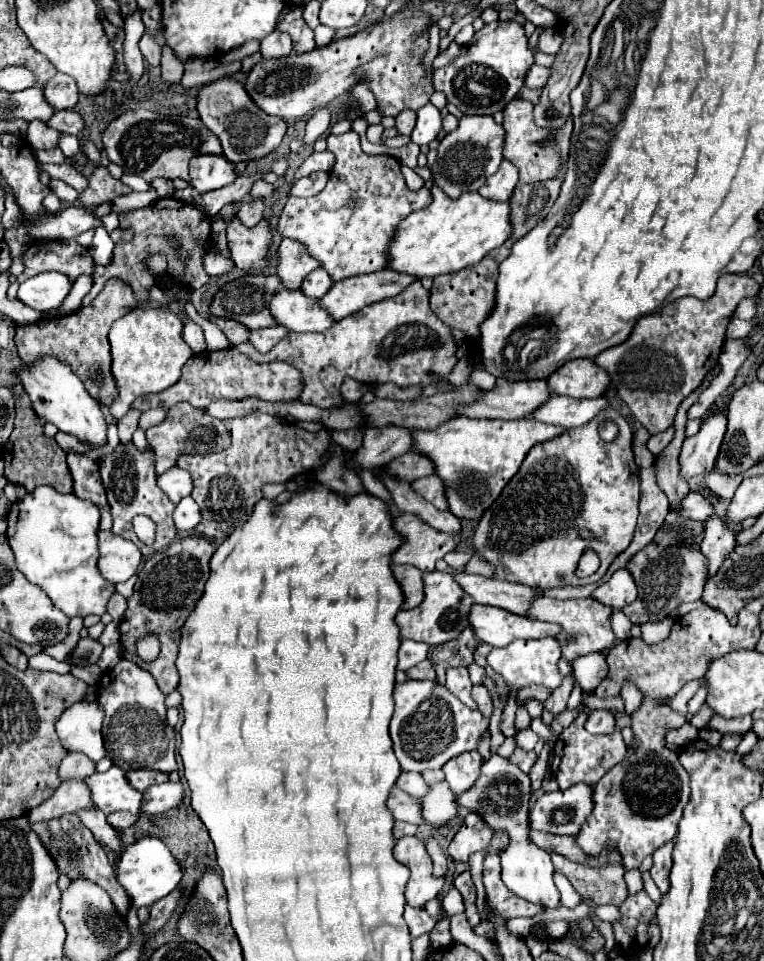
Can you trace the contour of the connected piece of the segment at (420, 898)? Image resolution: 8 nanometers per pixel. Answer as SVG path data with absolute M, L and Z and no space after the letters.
M401 837L401 841L397 841L393 847L393 855L411 869L411 877L405 889L405 899L409 905L423 907L429 899L435 899L435 895L441 893L443 879L433 875L433 861L419 837Z

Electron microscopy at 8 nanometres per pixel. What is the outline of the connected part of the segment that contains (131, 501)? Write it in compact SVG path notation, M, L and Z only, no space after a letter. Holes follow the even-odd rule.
M119 443L119 447L111 455L103 457L101 479L103 479L103 485L107 489L107 499L109 499L111 515L113 515L113 529L111 531L121 535L123 539L133 541L145 557L153 555L157 551L165 551L173 543L173 539L177 537L177 529L175 529L173 519L171 519L175 505L157 487L157 475L153 469L153 451L149 449L145 453L139 453L133 443L129 443L129 445ZM135 515L147 515L155 521L155 525L159 527L159 547L147 547L137 539L137 535L133 533L133 527L131 527L131 519Z

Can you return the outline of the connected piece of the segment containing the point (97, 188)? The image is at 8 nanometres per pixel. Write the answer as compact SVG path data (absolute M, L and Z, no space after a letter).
M97 167L91 171L91 175L87 177L89 185L85 191L79 193L79 201L85 207L93 207L93 205L101 205L101 203L109 203L115 197L121 195L129 195L131 189L127 185L123 185L119 179L113 179L107 171L107 167Z

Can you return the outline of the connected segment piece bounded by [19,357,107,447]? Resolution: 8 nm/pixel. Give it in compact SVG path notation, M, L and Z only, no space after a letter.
M43 357L39 363L29 367L29 371L21 371L19 377L39 417L43 417L47 423L53 423L63 433L75 435L85 445L103 447L107 443L107 421L101 413L101 407L85 391L81 379L71 371L69 365L53 357Z

